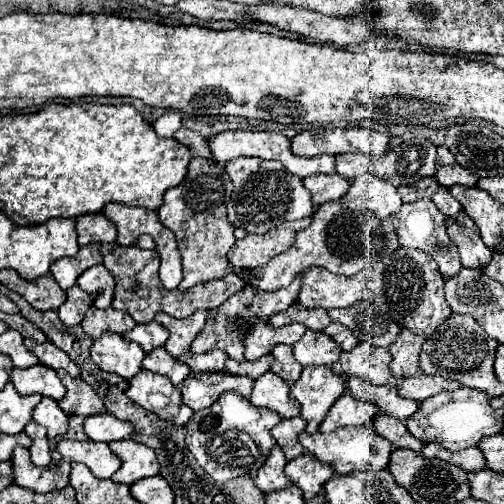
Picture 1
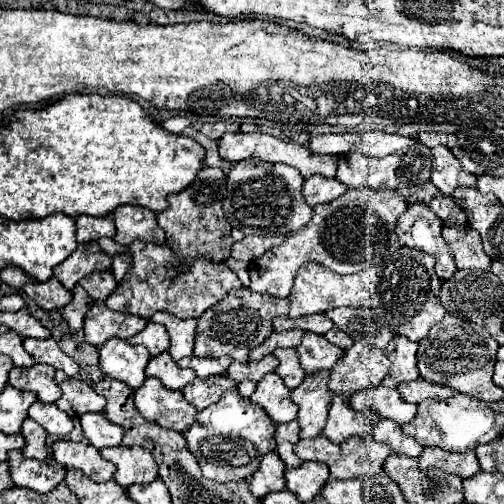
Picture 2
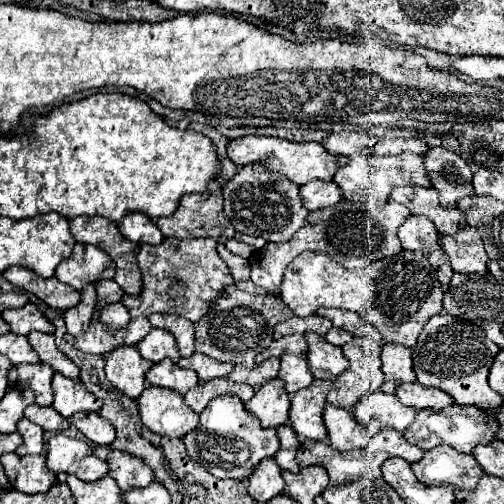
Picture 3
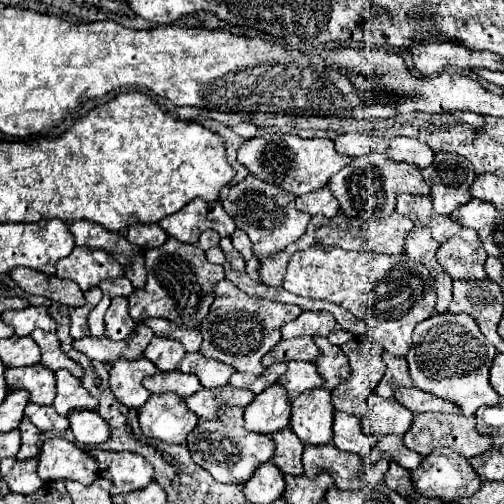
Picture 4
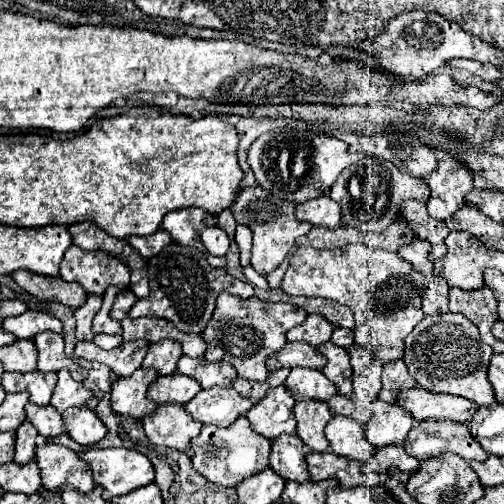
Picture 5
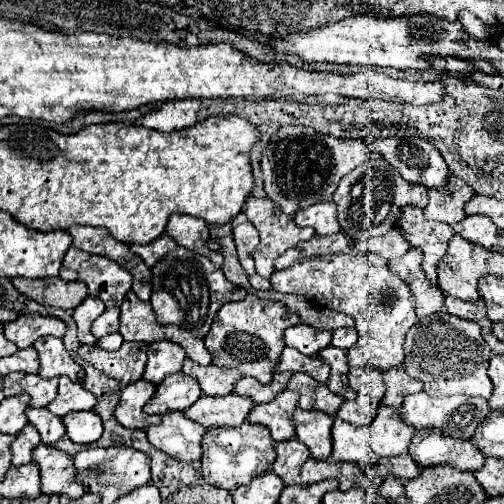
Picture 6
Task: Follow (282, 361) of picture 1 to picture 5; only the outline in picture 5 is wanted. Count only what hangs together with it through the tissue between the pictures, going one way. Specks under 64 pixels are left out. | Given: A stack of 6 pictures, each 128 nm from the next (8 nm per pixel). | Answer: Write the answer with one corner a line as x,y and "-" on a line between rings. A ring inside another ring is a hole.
302,366
292,368
292,372
286,378
284,386
286,386
286,390
292,394
292,398
296,402
306,400
306,398
328,402
336,394
334,384
320,370
302,368

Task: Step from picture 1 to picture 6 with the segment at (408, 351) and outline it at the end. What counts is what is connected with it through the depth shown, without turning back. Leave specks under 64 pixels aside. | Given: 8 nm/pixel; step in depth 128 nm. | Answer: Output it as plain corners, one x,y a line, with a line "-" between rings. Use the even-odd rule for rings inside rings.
390,368
382,372
384,384
386,384
386,394
382,398
384,406
392,406
392,408
400,408
402,398
406,394
414,394
422,390
420,380
408,376
402,368

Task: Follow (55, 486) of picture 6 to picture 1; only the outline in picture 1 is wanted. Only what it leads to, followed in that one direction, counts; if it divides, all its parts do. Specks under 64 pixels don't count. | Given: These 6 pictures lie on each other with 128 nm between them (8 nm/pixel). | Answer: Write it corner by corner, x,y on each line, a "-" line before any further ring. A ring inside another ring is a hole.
60,440
56,448
64,460
86,464
96,478
110,478
120,468
120,458
102,442

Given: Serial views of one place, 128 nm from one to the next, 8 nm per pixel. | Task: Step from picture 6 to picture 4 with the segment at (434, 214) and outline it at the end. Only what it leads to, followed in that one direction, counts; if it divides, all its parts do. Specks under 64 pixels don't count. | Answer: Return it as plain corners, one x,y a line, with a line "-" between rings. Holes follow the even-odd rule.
438,152
434,162
422,170
422,176
430,184
436,214
450,216
472,198
470,184
476,178
474,168
454,152

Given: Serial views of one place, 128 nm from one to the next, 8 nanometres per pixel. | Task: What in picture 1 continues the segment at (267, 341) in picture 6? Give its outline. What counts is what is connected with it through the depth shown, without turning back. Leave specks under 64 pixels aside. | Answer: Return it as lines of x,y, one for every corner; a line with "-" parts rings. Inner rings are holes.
298,274
298,276
292,280
290,286
278,288
276,292
264,292
264,290
260,290
260,288
250,288
250,286
246,284
240,292
236,292
234,296
230,296
220,308
216,308
216,310
210,312
204,328
202,328
202,330
198,332
198,336
192,340
190,350
192,350
194,354
198,354
198,352
202,354
202,352
210,352
210,350
218,348
218,350
224,350
230,358
242,362
242,360
244,360
244,342
242,342
242,340
244,340
244,334
248,332
248,328
256,322
256,318
262,318
264,322
268,322
268,318
270,318
272,314
282,312
282,310
286,310
288,306
292,306
292,304
296,302
296,296
298,296
298,292
300,292
300,286
302,286
302,274

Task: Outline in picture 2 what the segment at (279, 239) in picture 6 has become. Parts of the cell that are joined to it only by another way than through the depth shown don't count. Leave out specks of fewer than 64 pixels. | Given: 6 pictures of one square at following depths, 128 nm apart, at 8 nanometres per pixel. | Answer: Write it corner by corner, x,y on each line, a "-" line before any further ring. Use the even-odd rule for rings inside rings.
256,158
232,164
226,180
228,196
224,200
224,214
232,228
242,230
246,236
282,236
296,232
312,218
312,208
302,196
304,178
296,168
286,164
268,164

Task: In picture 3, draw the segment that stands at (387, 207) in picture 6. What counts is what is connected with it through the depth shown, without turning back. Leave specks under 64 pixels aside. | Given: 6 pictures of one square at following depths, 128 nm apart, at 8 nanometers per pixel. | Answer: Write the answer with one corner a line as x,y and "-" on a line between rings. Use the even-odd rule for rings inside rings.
402,152
398,156
348,156
346,166
342,166
334,174
334,182
342,188
344,198
352,202
384,202
388,200
390,192
396,186
406,186
406,184
416,184
416,186
428,186
428,176
424,168
424,158
416,156
414,152

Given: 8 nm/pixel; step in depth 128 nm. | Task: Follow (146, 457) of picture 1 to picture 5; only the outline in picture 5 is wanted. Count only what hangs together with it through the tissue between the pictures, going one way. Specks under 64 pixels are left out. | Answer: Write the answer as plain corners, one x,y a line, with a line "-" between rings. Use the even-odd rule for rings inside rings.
96,448
82,452
80,458
90,464
94,482
104,486
104,500
128,494
140,486
154,482
154,466
144,454
136,450

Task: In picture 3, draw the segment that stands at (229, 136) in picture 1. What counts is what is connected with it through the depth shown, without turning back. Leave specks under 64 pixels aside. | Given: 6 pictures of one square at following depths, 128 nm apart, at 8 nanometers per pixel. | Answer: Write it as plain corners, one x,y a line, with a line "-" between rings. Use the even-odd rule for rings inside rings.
242,136
242,138
234,138
228,142
228,158
238,166
246,166
252,162
260,162
264,164
264,168
268,170
276,170
282,172
284,176
288,176
290,180
294,180
296,184
306,184
310,180
332,180
332,176
336,174
336,170
340,166
346,164
344,156
336,156
330,154
322,148
322,144
318,142
288,142
282,138
268,138
268,136

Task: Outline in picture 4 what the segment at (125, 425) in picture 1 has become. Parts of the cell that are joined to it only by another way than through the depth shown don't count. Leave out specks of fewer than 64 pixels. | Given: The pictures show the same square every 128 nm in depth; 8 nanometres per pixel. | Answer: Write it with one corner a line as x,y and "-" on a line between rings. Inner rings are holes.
72,410
68,414
70,428
78,442
104,444
110,436
110,428
96,410

